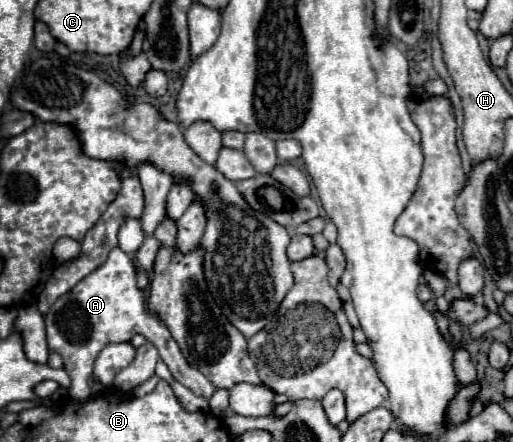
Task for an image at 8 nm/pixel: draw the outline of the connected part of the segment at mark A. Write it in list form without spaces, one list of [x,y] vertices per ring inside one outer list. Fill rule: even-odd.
[[[114,247],[110,251],[110,257],[104,265],[100,265],[96,271],[92,271],[88,277],[84,277],[72,291],[62,295],[46,313],[46,337],[48,337],[48,349],[58,353],[64,359],[64,369],[68,371],[71,379],[69,388],[70,397],[82,402],[90,397],[90,375],[92,365],[98,357],[98,353],[108,343],[122,343],[130,341],[132,335],[142,333],[146,335],[154,347],[158,349],[162,361],[168,365],[172,377],[194,391],[200,397],[210,397],[214,393],[214,385],[196,369],[192,367],[178,343],[172,339],[168,327],[160,321],[156,321],[152,315],[144,309],[144,297],[136,289],[136,269],[132,265],[130,255],[126,255],[122,249]]]

